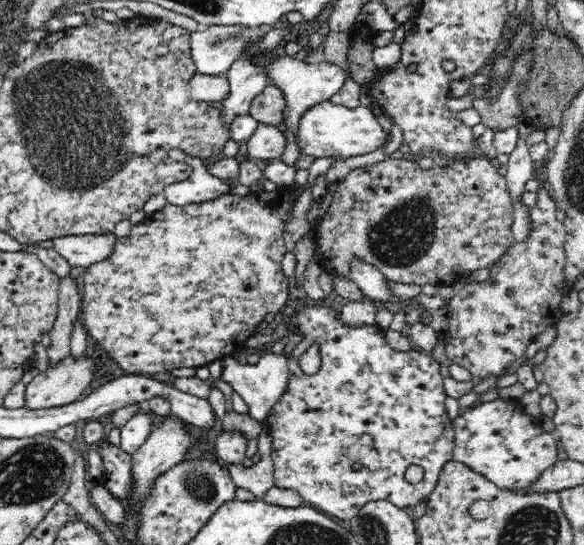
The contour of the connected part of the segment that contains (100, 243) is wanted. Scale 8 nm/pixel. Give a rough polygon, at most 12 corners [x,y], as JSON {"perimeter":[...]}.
{"perimeter":[[71,235],[52,239],[71,266],[87,268],[114,249],[118,238]]}

